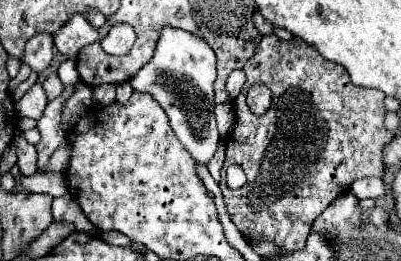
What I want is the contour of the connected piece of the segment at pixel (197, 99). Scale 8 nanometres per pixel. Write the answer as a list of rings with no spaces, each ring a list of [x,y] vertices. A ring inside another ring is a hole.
[[[163,27],[159,31],[159,41],[155,53],[147,65],[143,65],[131,79],[131,87],[135,91],[149,93],[167,113],[171,129],[183,147],[199,161],[207,163],[219,143],[219,133],[215,127],[215,93],[213,83],[217,77],[215,69],[215,53],[209,43],[183,29]]]

